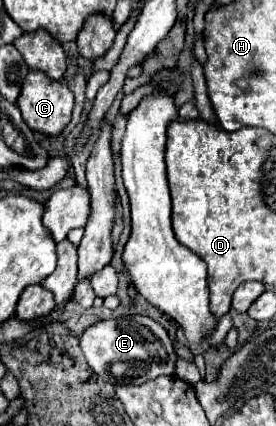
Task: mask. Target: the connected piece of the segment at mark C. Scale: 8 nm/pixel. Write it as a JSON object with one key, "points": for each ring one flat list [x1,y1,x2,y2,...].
{"points":[[29,71,17,101,17,107,21,109,21,115,25,119,25,123,39,133,45,135,59,135,67,123,71,121,71,111,73,111,73,93,69,91,69,87,61,81,53,81,47,75,43,75,41,71]]}

